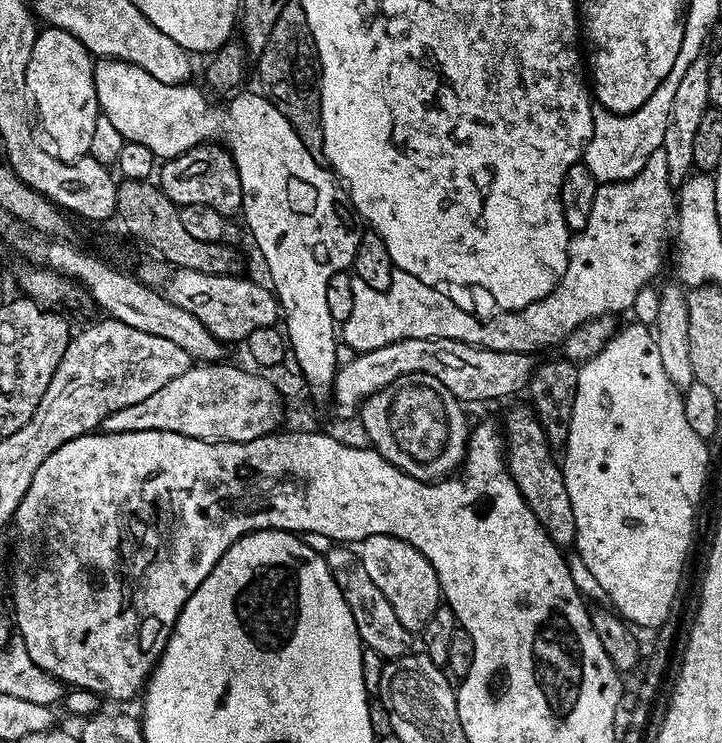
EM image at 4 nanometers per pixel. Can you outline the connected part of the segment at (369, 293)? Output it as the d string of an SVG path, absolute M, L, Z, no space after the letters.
M662 151L650 154L646 166L638 170L638 174L629 180L600 184L594 194L594 206L590 210L590 218L581 232L571 237L568 246L568 265L566 274L558 282L558 286L549 296L519 310L500 310L489 320L479 320L467 307L460 307L460 322L448 322L446 318L422 318L420 314L428 314L424 306L408 306L400 300L394 300L385 292L366 286L366 282L353 279L354 310L350 310L350 318L342 325L342 341L359 354L378 350L390 342L398 342L406 338L446 338L473 344L486 350L502 350L503 352L535 353L535 348L543 344L563 342L578 326L595 316L627 313L631 309L634 298L643 287L651 285L660 272L660 263L664 260L664 239L668 236L668 223L672 220L672 189L674 184L668 179L666 154Z

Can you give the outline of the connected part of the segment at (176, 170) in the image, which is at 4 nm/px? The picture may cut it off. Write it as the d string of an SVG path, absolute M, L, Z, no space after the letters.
M216 142L200 144L172 160L164 160L158 168L158 184L179 208L206 205L226 218L232 218L232 215L237 215L243 209L242 178L238 178L234 158L227 147Z

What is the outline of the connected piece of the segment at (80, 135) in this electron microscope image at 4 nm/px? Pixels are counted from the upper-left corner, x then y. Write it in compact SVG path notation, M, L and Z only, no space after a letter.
M51 26L37 31L32 57L26 66L28 94L42 136L44 131L47 147L53 156L67 164L89 155L90 142L94 139L94 122L102 115L96 97L93 67L92 53L82 46L78 38L74 38L74 34Z

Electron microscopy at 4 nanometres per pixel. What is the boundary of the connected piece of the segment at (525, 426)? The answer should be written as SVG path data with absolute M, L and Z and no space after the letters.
M531 407L516 408L508 416L508 428L512 433L506 436L506 467L512 481L518 486L522 498L538 518L538 522L548 532L557 548L568 550L576 543L574 526L574 506L570 506L570 494L566 494L564 469L552 455L554 449L549 444L538 418Z

